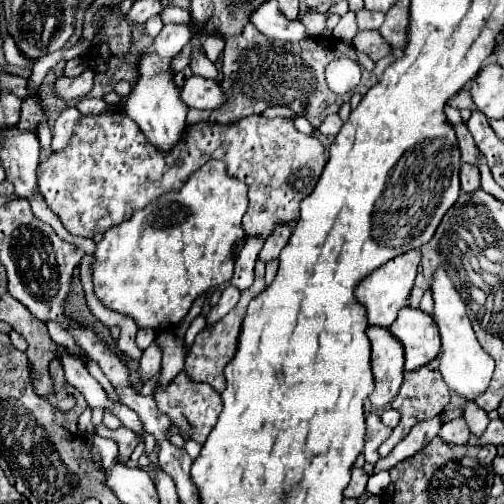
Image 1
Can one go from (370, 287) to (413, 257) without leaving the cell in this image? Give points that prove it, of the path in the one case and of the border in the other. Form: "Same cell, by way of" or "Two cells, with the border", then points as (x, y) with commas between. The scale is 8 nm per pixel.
Same cell, by way of (393, 276)

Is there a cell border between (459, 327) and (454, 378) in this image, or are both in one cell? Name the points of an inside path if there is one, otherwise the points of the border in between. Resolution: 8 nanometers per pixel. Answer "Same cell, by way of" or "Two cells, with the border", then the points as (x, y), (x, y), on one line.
Same cell, by way of (459, 353)

